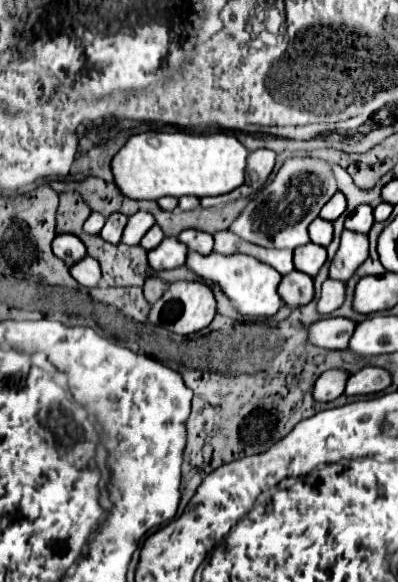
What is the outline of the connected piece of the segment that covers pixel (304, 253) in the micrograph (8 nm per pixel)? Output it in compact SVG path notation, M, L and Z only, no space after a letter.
M304 244L300 248L294 250L294 266L296 270L308 274L308 276L316 276L318 270L324 266L326 262L326 248L318 246L318 244Z

